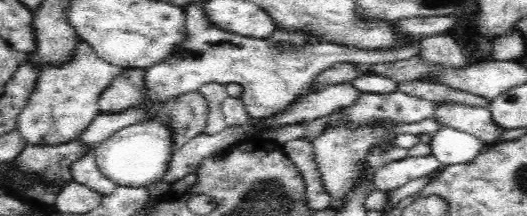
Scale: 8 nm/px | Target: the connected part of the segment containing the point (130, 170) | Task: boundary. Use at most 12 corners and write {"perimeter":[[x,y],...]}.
{"perimeter":[[157,121],[117,131],[93,151],[124,187],[163,180],[173,132]]}

